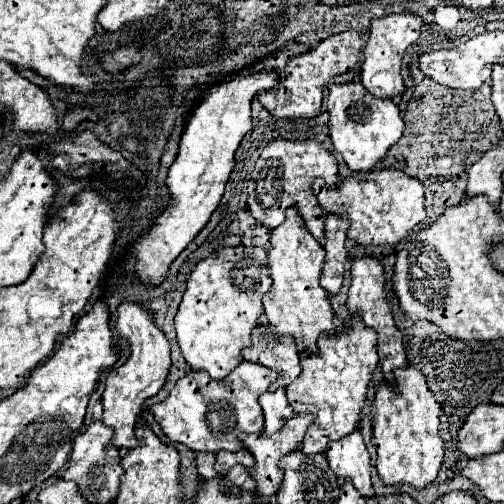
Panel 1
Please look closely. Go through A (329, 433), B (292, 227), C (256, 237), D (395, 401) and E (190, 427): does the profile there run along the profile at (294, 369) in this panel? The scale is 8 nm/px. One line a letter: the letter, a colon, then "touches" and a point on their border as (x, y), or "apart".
A: touches (301, 368)
B: touches (280, 334)
C: apart
D: apart
E: touches (266, 367)

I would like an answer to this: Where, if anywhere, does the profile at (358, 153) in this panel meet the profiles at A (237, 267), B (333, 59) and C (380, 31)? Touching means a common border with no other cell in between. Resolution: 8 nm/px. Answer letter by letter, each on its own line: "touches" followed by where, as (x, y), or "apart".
A: apart
B: touches (326, 91)
C: touches (370, 92)

